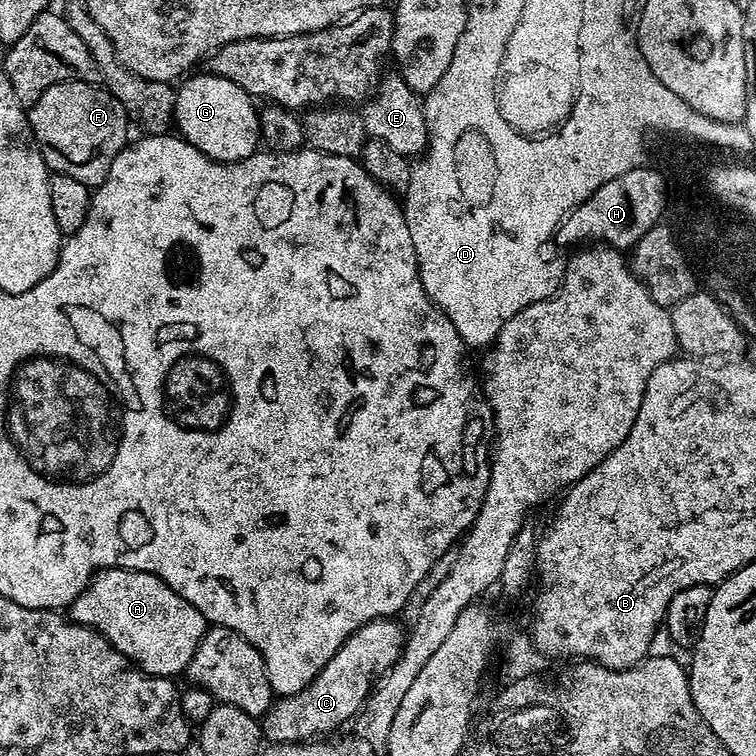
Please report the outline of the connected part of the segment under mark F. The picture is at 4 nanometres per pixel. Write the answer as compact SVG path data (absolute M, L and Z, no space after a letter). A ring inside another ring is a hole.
M77 80L58 82L50 86L50 90L46 90L46 94L38 98L38 102L31 104L27 114L36 145L40 147L49 173L78 178L78 182L82 182L90 190L99 188L106 174L110 174L110 162L118 158L118 154L130 140L130 135L128 136L130 121L122 102L118 102L118 98L114 98L114 94L110 94L108 89L100 84Z

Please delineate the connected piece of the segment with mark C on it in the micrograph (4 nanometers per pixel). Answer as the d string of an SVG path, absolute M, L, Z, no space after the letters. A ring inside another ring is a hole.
M381 618L362 625L353 636L346 638L346 642L340 647L338 654L334 654L334 658L330 658L330 662L326 662L323 670L302 691L293 696L281 696L273 699L270 710L260 720L263 739L269 745L303 744L315 741L317 738L327 737L324 736L327 732L332 732L335 728L342 727L347 720L349 723L356 713L363 708L365 700L373 690L374 681L383 677L388 669L394 666L394 662L401 654L406 632L403 627L400 629L395 624L396 622L392 618Z

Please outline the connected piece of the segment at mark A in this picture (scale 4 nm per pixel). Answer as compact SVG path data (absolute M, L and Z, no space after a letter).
M104 568L102 571L97 572L89 580L86 590L82 590L82 594L78 594L76 601L70 605L70 618L75 624L81 624L82 626L91 628L93 632L101 632L129 662L135 665L135 667L142 669L146 674L150 674L151 676L166 676L169 678L176 678L179 672L181 675L187 669L188 663L194 658L194 654L198 650L202 638L208 633L210 627L208 619L193 604L186 602L186 598L182 598L179 592L170 590L170 586L166 586L166 582L162 582L162 578L158 578L149 572L139 572L133 568Z

